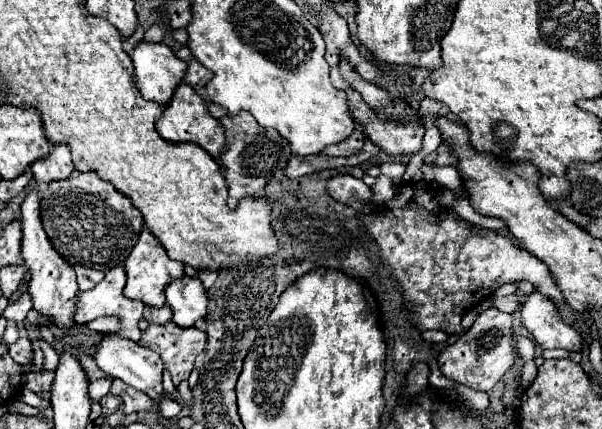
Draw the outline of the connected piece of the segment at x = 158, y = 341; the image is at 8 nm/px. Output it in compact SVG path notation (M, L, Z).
M173 322L163 326L149 324L139 344L151 348L161 356L165 370L171 372L173 384L179 386L179 382L189 378L195 366L195 358L205 350L207 334L195 326L181 328Z

